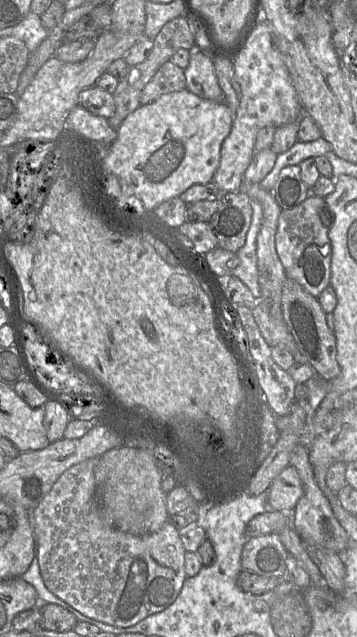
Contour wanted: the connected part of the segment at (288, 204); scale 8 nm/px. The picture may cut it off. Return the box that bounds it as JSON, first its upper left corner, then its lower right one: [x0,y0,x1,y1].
[272,165,310,210]

